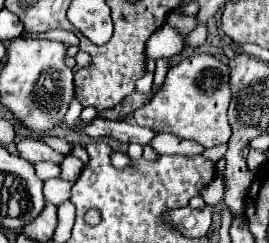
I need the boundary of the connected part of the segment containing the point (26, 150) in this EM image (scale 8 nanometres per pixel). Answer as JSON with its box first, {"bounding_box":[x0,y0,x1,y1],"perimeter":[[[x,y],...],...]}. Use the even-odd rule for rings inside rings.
{"bounding_box":[17,139,65,163],"perimeter":[[[23,139],[23,143],[17,143],[17,149],[19,149],[21,157],[31,161],[31,163],[35,163],[35,161],[51,161],[51,163],[55,163],[55,161],[65,159],[63,153],[59,153],[59,151],[51,149],[49,145],[41,143],[41,141],[35,141],[35,139]]]}

